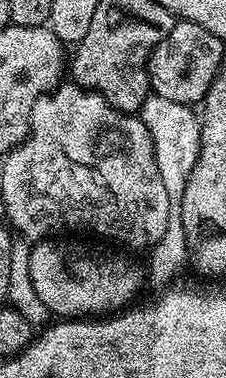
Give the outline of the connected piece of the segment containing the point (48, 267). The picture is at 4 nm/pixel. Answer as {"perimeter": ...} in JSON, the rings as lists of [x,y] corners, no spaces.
{"perimeter":[[[48,239],[36,241],[30,246],[29,279],[33,279],[33,288],[37,290],[41,303],[45,303],[48,314],[59,319],[98,319],[128,308],[138,298],[135,296],[143,281],[145,285],[144,266],[142,269],[137,262],[130,261],[127,257],[114,257],[111,253],[90,253],[67,241],[70,240]]]}

